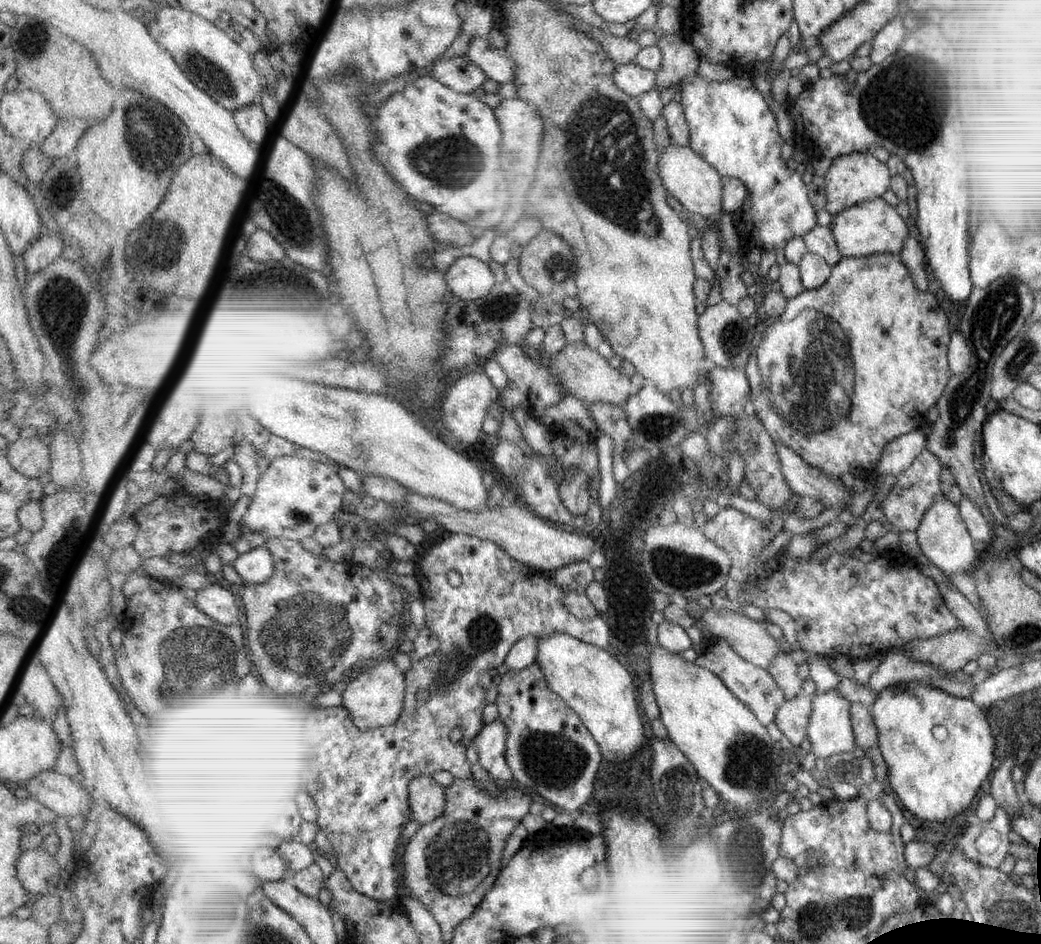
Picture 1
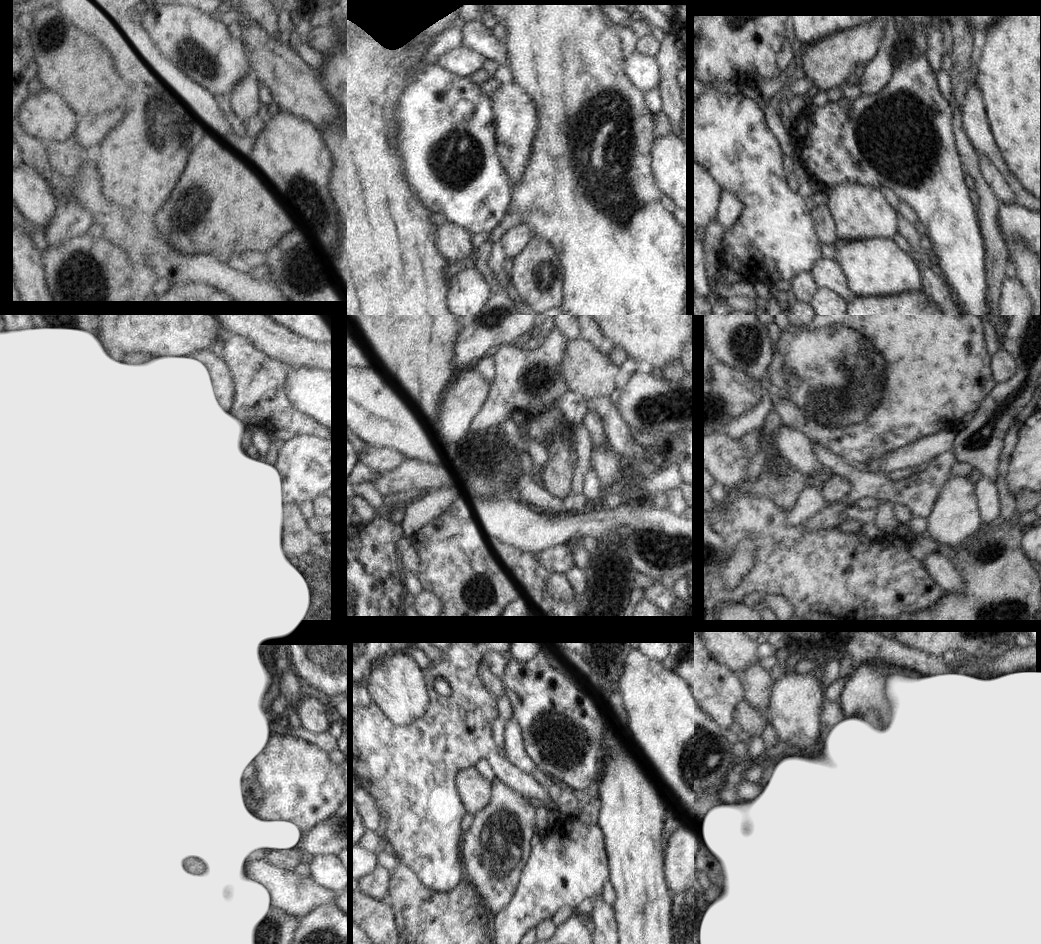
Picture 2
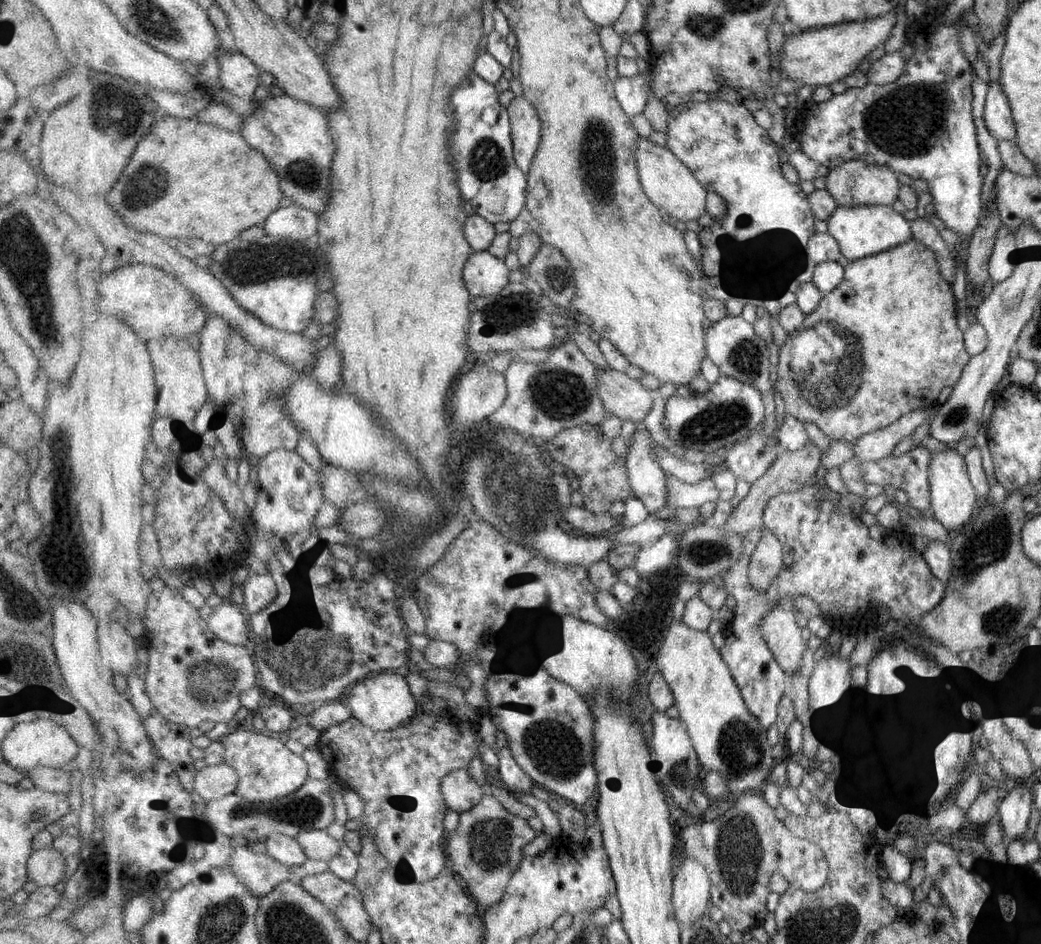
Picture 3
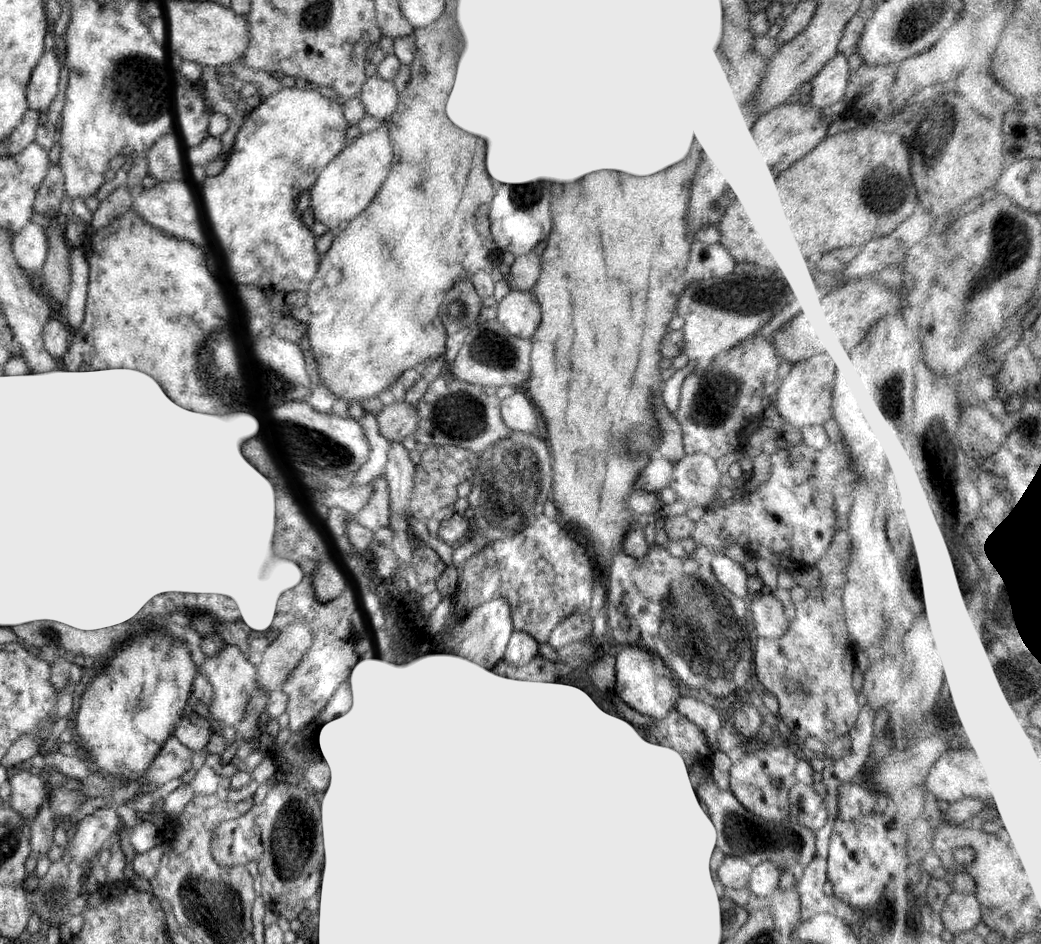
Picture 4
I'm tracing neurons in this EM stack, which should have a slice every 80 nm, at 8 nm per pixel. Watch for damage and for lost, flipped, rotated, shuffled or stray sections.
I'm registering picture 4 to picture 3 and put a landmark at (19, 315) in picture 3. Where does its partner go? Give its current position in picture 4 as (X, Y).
(982, 324)

